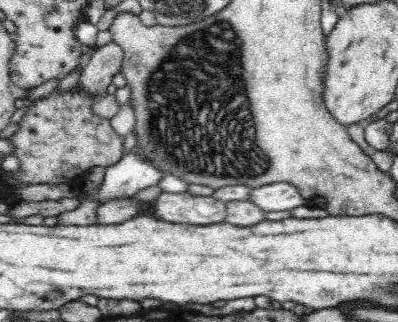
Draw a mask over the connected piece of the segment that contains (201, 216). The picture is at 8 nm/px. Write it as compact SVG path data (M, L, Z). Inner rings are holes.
M163 191L152 203L156 216L167 222L203 226L226 220L226 203L214 196Z

